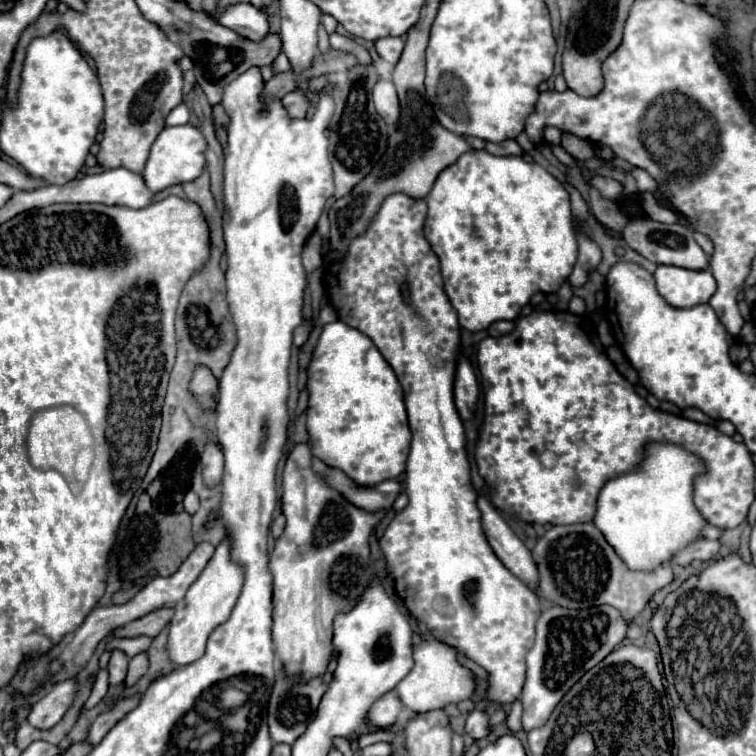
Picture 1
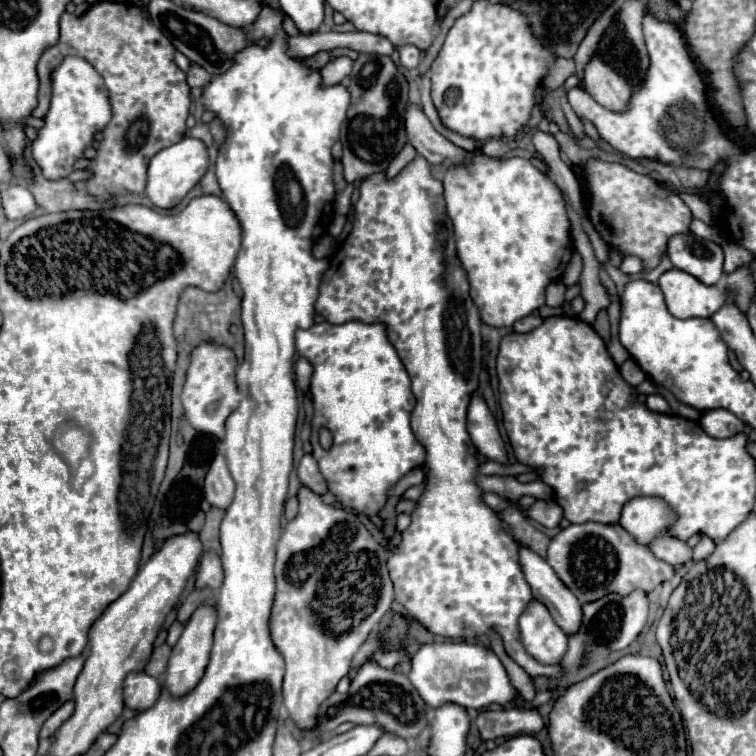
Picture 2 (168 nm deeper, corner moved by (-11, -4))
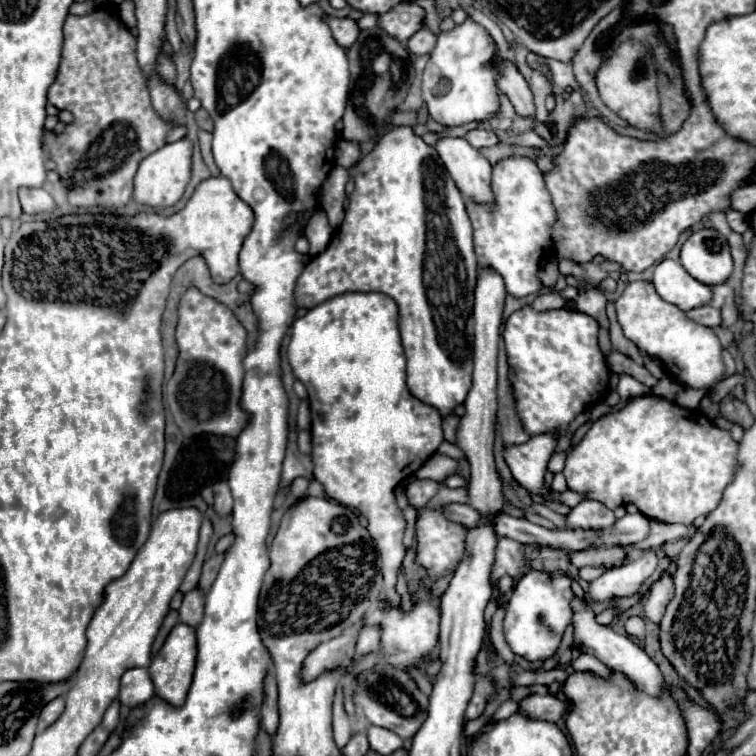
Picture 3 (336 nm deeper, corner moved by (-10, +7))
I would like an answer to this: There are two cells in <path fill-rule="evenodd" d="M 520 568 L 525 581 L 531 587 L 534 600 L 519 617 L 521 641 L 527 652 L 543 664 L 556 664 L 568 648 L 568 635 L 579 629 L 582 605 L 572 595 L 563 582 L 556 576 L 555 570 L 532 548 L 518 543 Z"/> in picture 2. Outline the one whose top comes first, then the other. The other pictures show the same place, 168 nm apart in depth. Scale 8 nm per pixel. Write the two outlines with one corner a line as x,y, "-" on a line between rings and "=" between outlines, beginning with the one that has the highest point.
518,543
520,568
525,581
531,587
534,600
544,604
555,620
555,624
565,633
575,633
579,629
582,605
572,595
555,570
532,548
=
533,600
519,617
521,641
527,652
543,664
556,664
568,648
568,633
563,632
551,614

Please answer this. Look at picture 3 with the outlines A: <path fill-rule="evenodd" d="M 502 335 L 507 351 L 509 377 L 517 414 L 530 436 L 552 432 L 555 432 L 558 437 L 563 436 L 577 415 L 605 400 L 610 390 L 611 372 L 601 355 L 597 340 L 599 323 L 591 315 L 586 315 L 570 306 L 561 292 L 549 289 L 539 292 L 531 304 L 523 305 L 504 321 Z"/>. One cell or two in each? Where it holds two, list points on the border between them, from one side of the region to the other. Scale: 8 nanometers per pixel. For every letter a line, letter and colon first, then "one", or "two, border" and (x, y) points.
A: two, border (531, 304), (533, 308), (538, 310), (561, 308), (564, 305), (568, 305)

